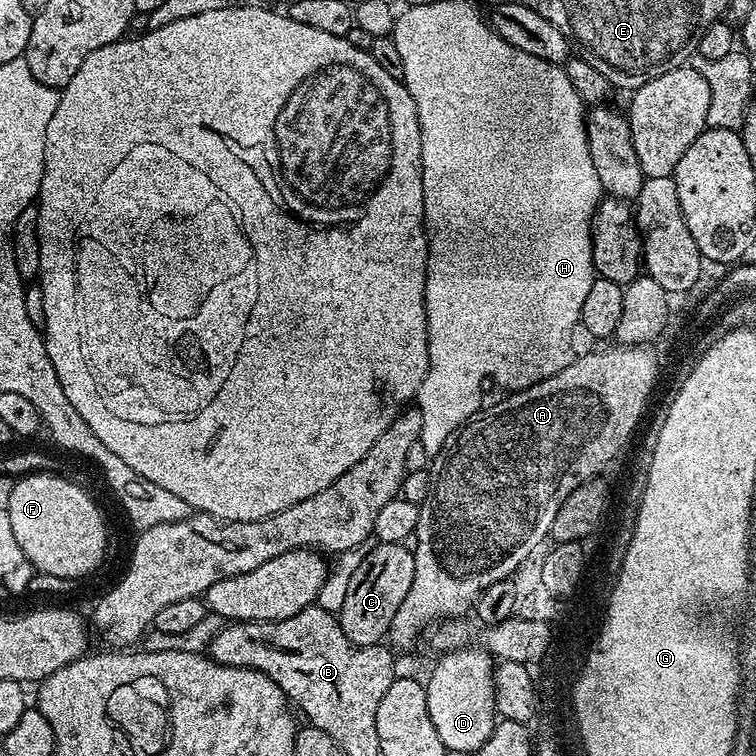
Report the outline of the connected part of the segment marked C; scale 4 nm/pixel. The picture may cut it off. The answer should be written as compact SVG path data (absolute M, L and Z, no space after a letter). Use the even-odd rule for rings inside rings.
M377 543L369 547L362 558L362 566L358 566L358 570L354 570L354 578L350 578L346 602L342 602L342 610L338 614L342 634L346 634L348 641L357 648L381 643L387 637L390 622L394 622L394 614L398 614L398 606L402 606L413 582L414 551L411 547L405 543Z

